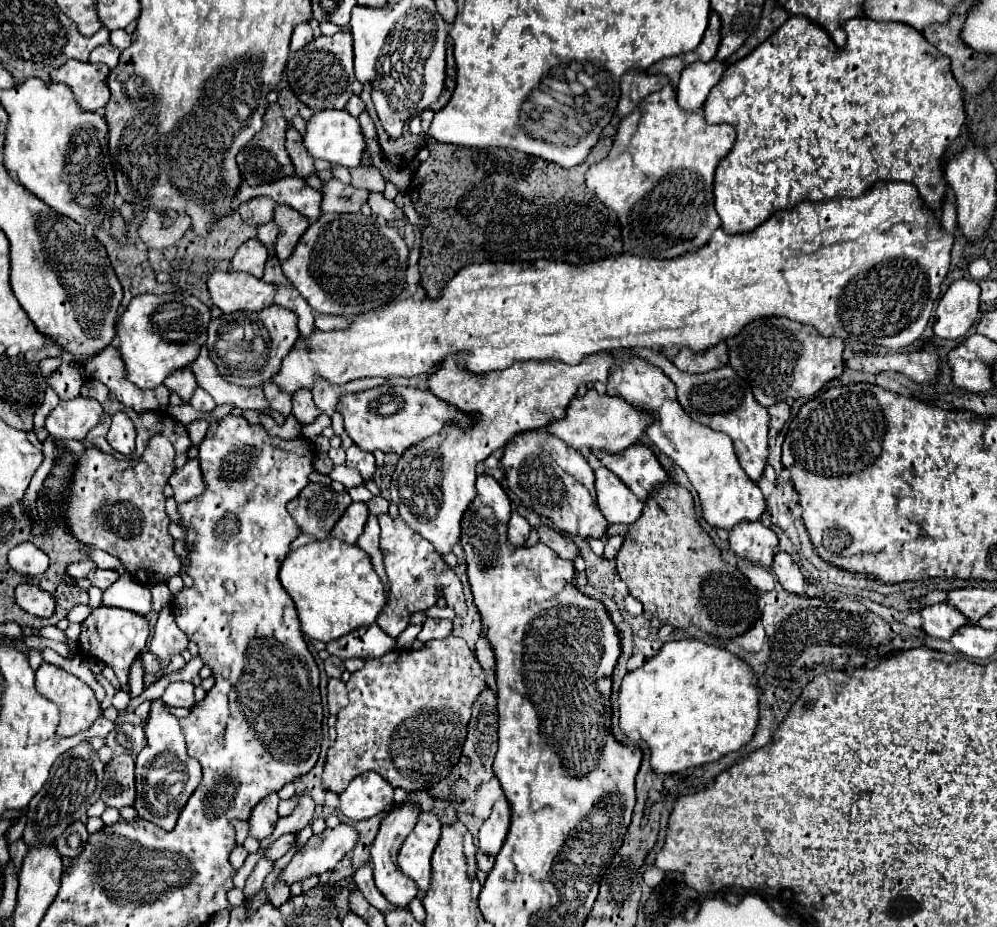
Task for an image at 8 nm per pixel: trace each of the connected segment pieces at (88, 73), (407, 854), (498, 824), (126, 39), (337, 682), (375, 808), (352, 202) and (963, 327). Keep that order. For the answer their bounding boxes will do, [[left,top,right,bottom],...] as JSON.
[[50,59,110,111],[400,813,440,891],[478,795,510,855],[110,29,130,49],[328,679,348,715],[340,771,394,819],[322,179,370,213],[934,279,980,339]]

